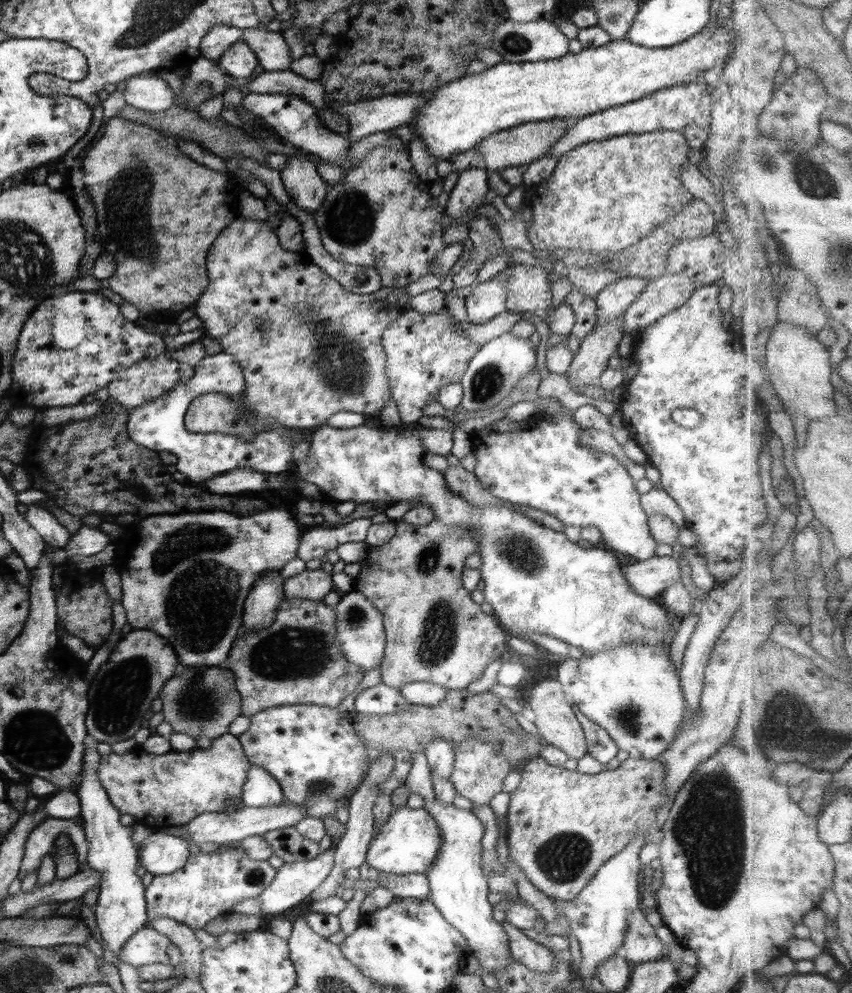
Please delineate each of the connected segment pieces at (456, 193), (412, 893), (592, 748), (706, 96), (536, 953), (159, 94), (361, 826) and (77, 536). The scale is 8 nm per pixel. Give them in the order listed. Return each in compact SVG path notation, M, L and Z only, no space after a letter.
M485 168L466 169L459 175L454 189L446 197L445 213L455 220L478 204L486 205L483 201L488 200L486 197L490 194L489 174Z
M380 871L378 882L380 882L380 887L390 890L394 896L401 899L428 899L430 896L430 886L424 873L403 875Z
M571 703L576 719L582 726L585 738L587 740L588 755L594 757L598 762L607 765L616 754L618 754L618 744L612 737L607 734L604 728L595 724L589 717L580 712L576 704Z
M703 82L680 84L674 88L664 88L634 102L575 119L566 127L566 133L554 143L551 154L559 158L578 145L592 140L608 140L612 136L666 130L687 134L687 142L692 148L705 148L704 143L711 133L712 91L714 88L709 90Z
M506 919L499 923L508 938L508 948L514 960L526 965L530 970L546 972L556 963L555 954L548 948L528 938L522 929L518 929Z
M136 75L126 79L120 86L126 104L140 110L162 112L174 106L174 90L156 75Z
M390 752L382 754L380 758L377 758L376 762L370 764L365 780L362 781L362 784L358 786L348 800L350 803L350 814L348 821L346 821L346 832L344 832L338 844L334 846L336 850L334 851L334 867L332 867L332 871L330 871L328 877L324 879L324 882L316 890L312 891L312 894L308 898L308 903L337 895L338 886L346 877L346 871L349 868L358 868L366 862L366 853L368 853L368 847L374 833L372 807L374 807L374 802L377 798L379 784L384 782L385 778L392 773L392 769L394 769L394 756Z
M82 524L70 537L70 541L64 547L68 559L72 556L94 556L101 550L104 550L111 541L106 532L102 532L99 526L88 526Z

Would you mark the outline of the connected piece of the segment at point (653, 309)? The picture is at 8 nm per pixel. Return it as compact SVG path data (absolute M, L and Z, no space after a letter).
M665 273L648 281L635 302L623 314L624 332L636 335L690 300L696 283L681 274Z

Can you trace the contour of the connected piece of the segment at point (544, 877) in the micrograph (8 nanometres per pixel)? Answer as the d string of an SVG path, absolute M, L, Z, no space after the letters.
M533 757L528 761L524 770L521 773L520 786L510 793L509 809L506 816L507 826L507 841L509 846L509 855L512 856L512 860L516 862L522 869L522 872L526 874L526 878L534 885L540 892L546 894L553 900L574 900L574 897L578 896L578 893L592 880L592 877L598 872L598 869L614 855L617 855L632 839L636 839L644 833L642 839L648 842L654 842L654 836L662 829L661 822L658 819L658 811L665 802L665 797L661 794L663 790L664 777L664 764L656 760L646 760L638 758L626 759L622 764L615 769L606 769L595 775L582 774L581 772L566 770L564 767L557 767L548 764L542 757Z

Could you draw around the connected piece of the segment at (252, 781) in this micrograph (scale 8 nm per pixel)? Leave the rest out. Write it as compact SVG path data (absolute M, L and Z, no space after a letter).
M249 763L242 793L244 807L262 808L286 802L280 784L264 767L254 763Z

